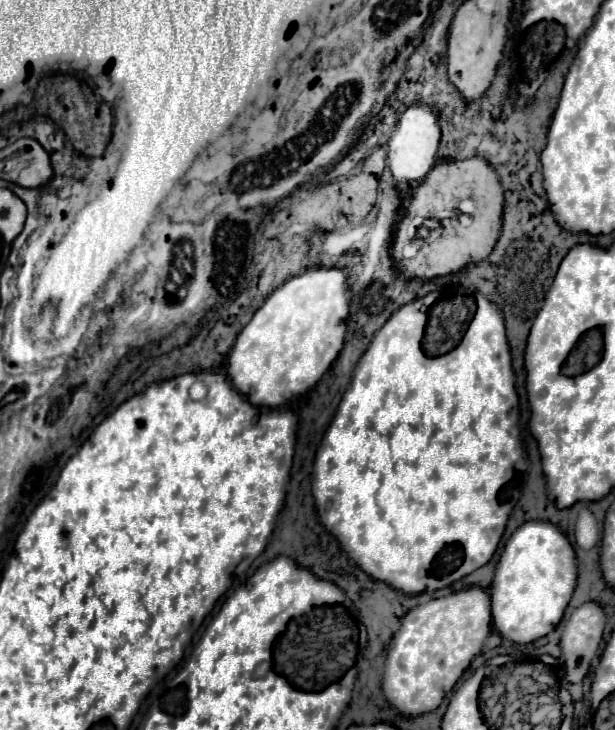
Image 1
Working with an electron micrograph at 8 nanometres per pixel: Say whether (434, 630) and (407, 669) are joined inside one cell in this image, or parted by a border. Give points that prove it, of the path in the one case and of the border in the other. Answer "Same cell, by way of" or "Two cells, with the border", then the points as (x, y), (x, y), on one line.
Same cell, by way of (416, 647)

